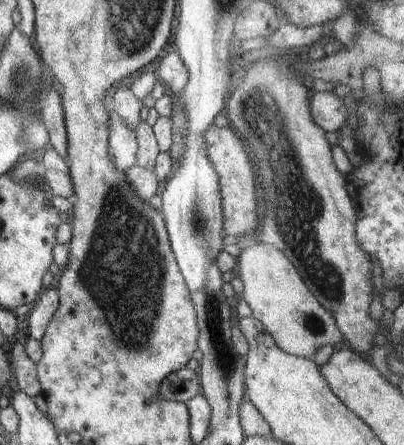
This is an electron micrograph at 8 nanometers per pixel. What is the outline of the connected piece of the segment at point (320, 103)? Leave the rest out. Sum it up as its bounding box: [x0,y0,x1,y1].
[310,92,349,132]

